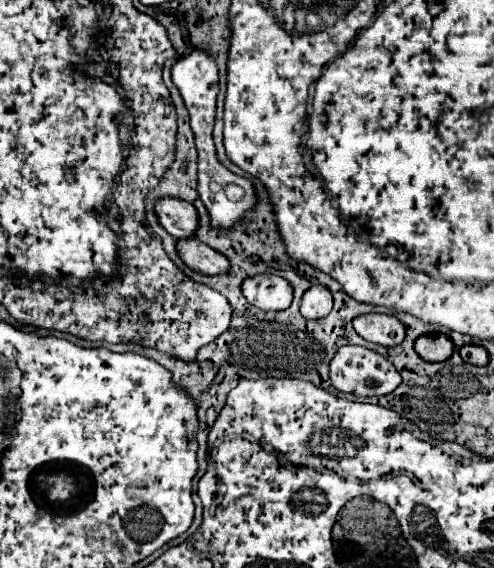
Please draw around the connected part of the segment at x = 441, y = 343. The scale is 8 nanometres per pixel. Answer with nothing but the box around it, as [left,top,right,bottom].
[414,334,454,362]

